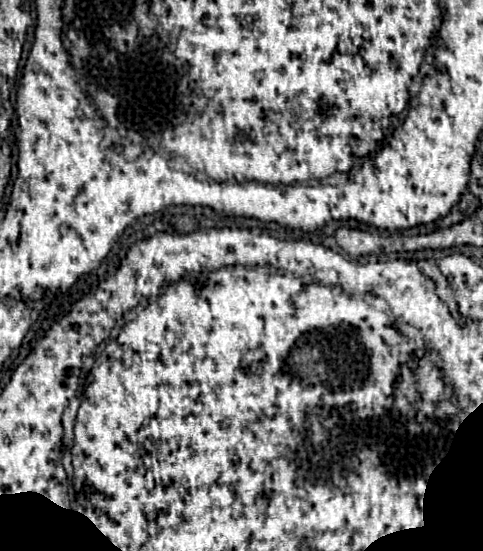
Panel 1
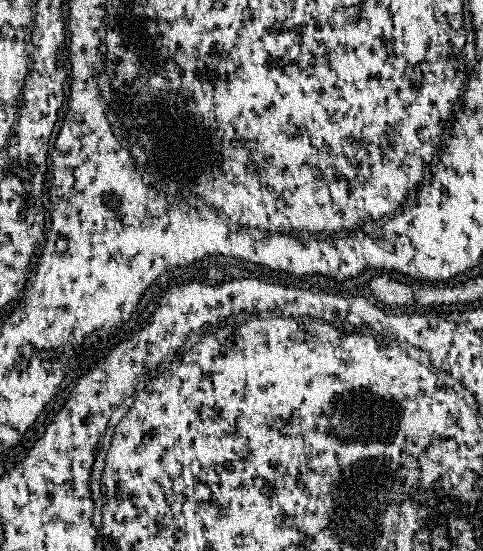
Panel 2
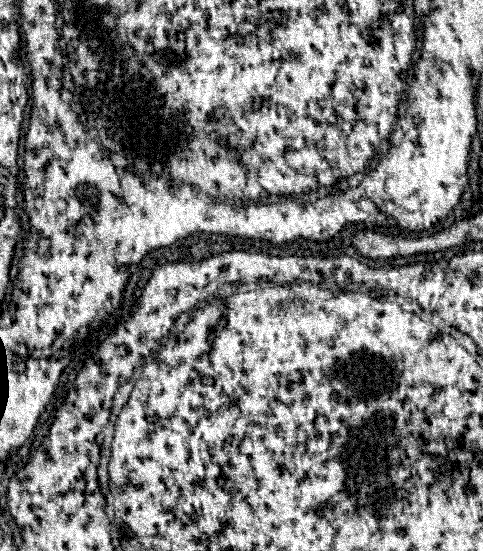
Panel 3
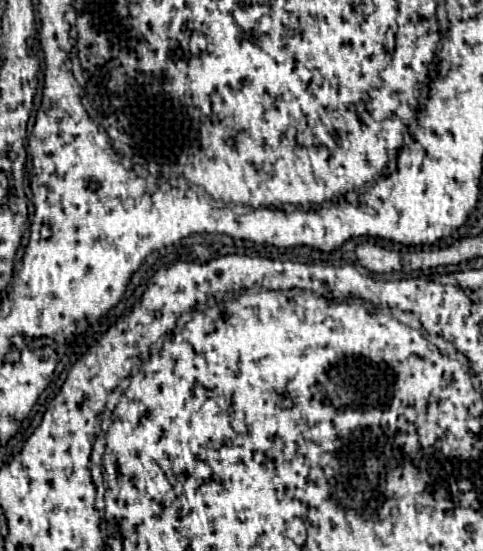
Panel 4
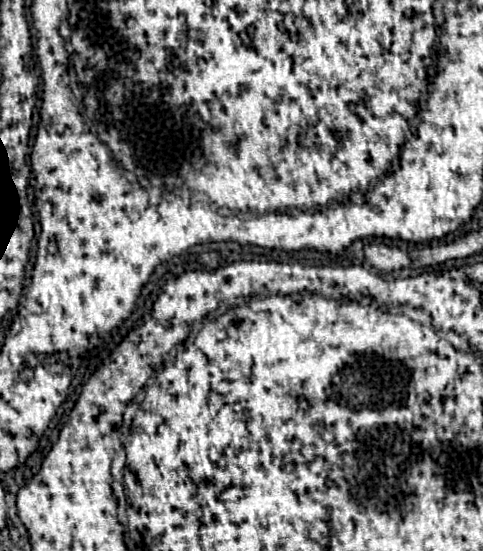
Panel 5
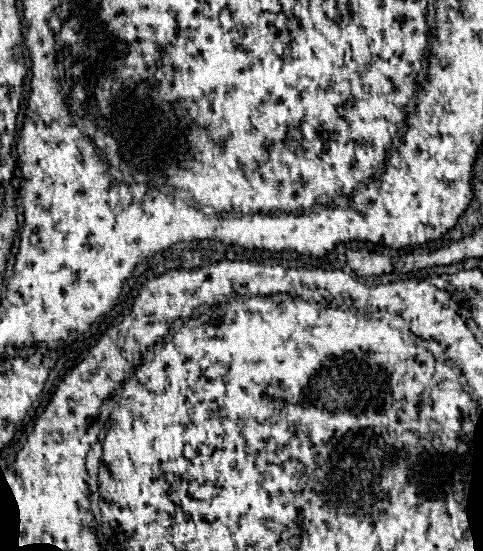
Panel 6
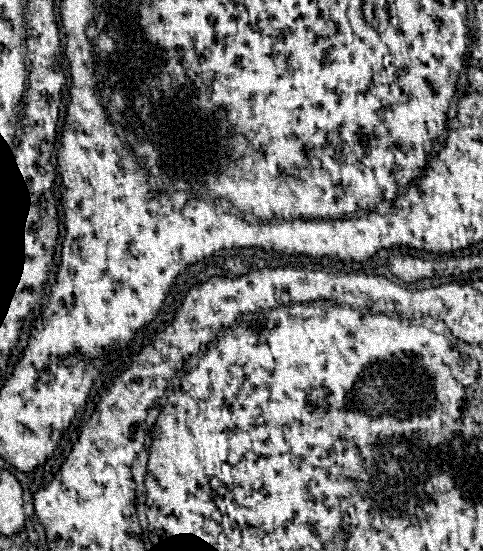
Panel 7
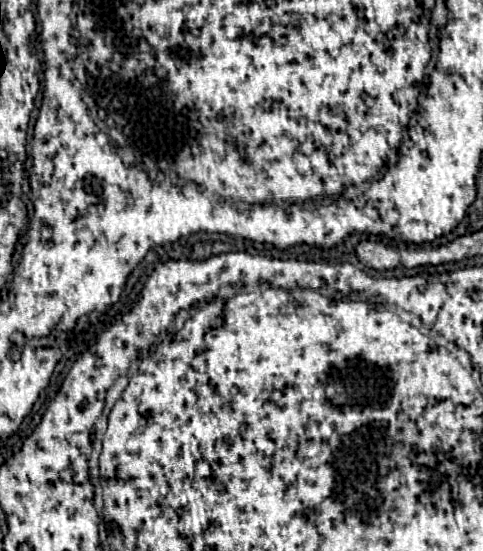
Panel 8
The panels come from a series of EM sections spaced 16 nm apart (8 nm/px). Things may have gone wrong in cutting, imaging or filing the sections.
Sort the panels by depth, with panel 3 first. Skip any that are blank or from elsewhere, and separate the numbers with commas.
3, 8, 2, 4, 5, 6, 7, 1

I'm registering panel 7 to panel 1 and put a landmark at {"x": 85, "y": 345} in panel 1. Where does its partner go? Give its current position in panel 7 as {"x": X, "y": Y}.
{"x": 149, "y": 398}

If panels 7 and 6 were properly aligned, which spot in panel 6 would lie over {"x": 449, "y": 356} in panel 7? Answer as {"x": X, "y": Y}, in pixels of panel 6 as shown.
{"x": 405, "y": 353}

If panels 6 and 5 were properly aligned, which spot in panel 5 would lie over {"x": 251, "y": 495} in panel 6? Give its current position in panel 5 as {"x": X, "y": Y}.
{"x": 278, "y": 495}

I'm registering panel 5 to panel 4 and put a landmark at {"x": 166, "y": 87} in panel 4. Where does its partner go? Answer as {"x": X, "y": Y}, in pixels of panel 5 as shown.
{"x": 165, "y": 96}

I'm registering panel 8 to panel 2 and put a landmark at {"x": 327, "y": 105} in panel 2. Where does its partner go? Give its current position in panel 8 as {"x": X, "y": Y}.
{"x": 302, "y": 75}

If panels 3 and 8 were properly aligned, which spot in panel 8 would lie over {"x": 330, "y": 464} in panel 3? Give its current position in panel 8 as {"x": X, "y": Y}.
{"x": 320, "y": 469}

